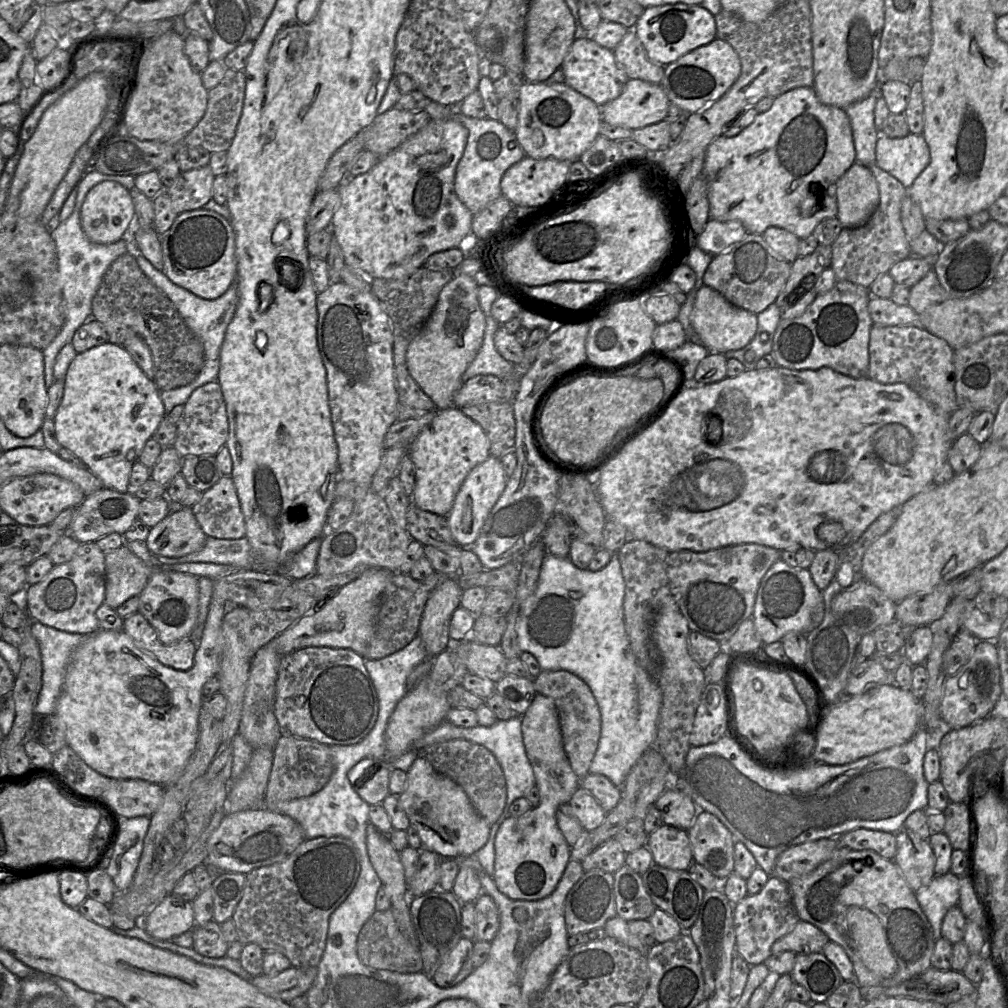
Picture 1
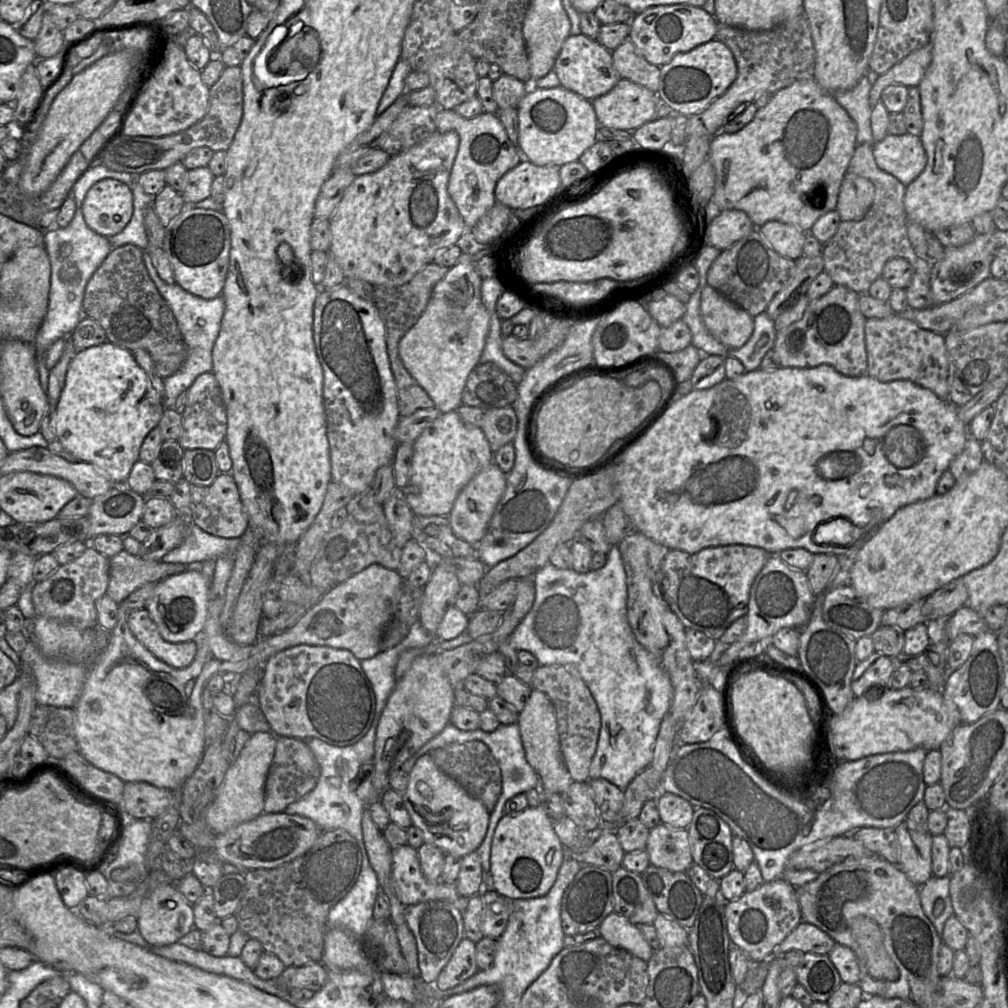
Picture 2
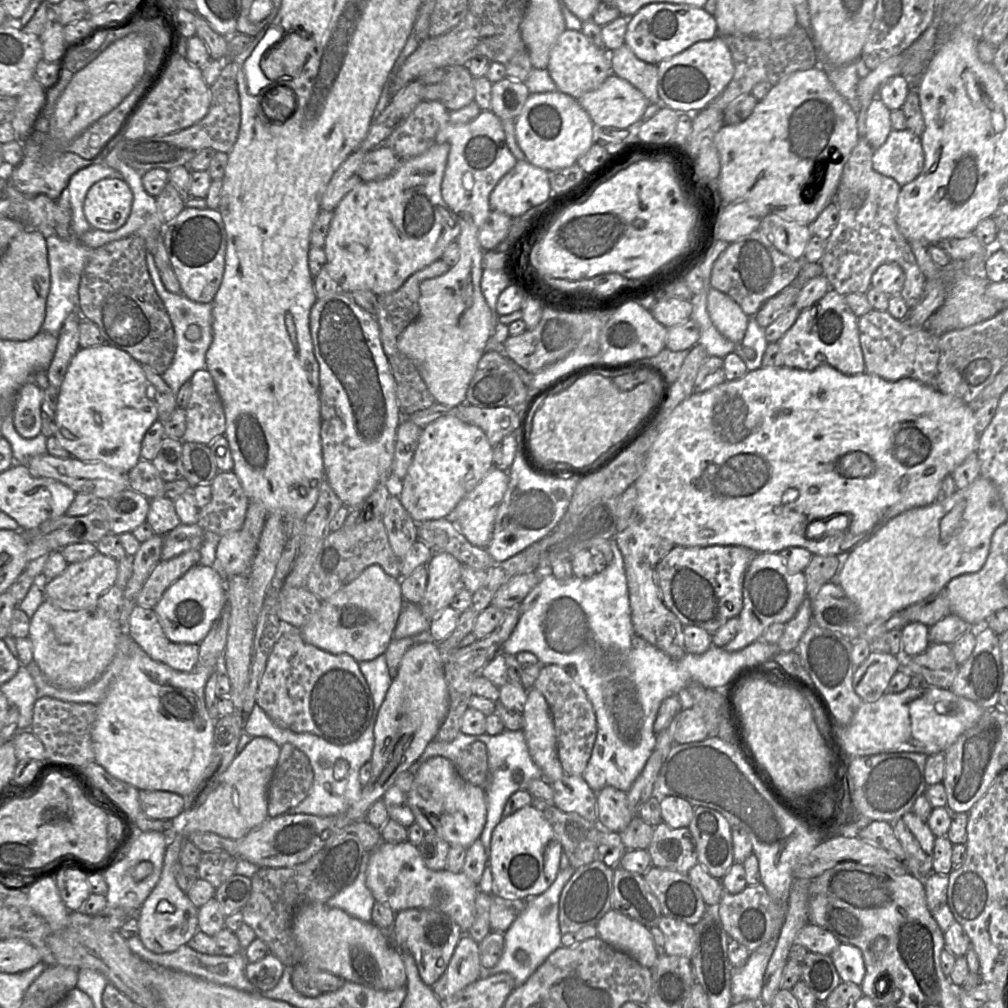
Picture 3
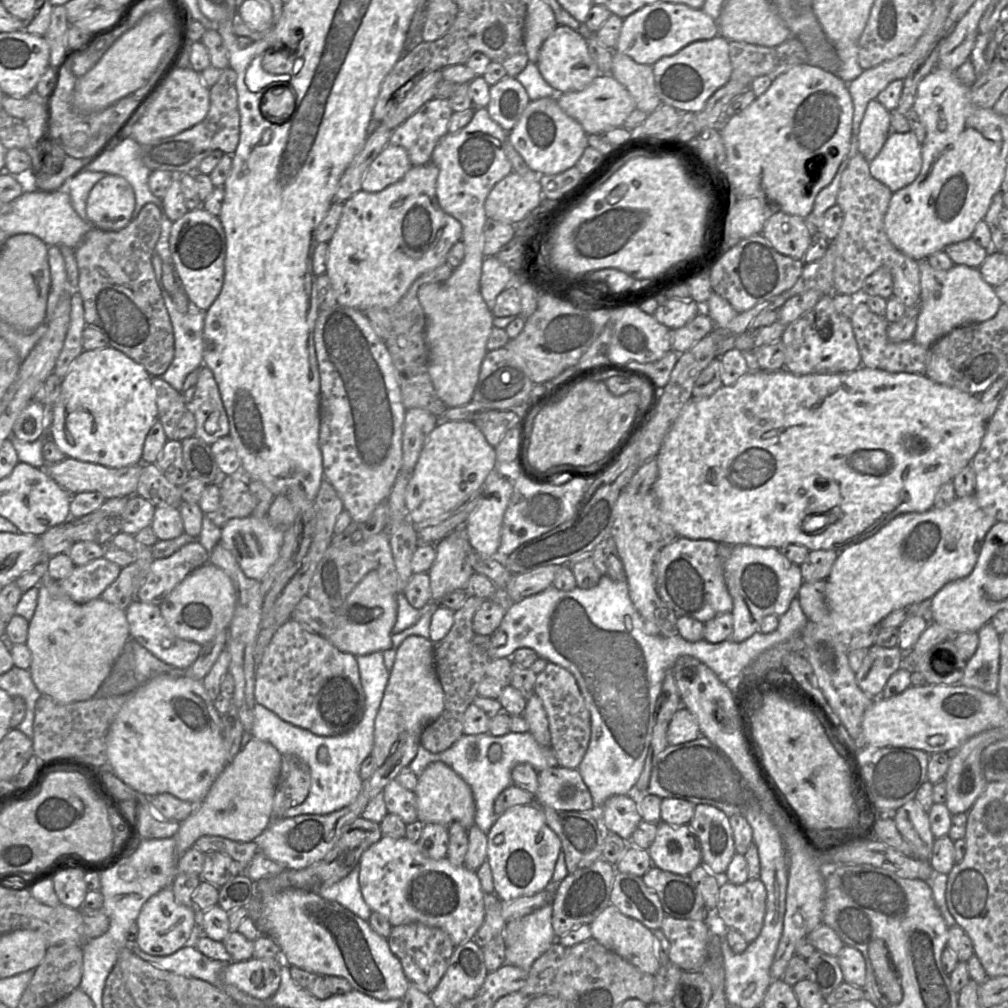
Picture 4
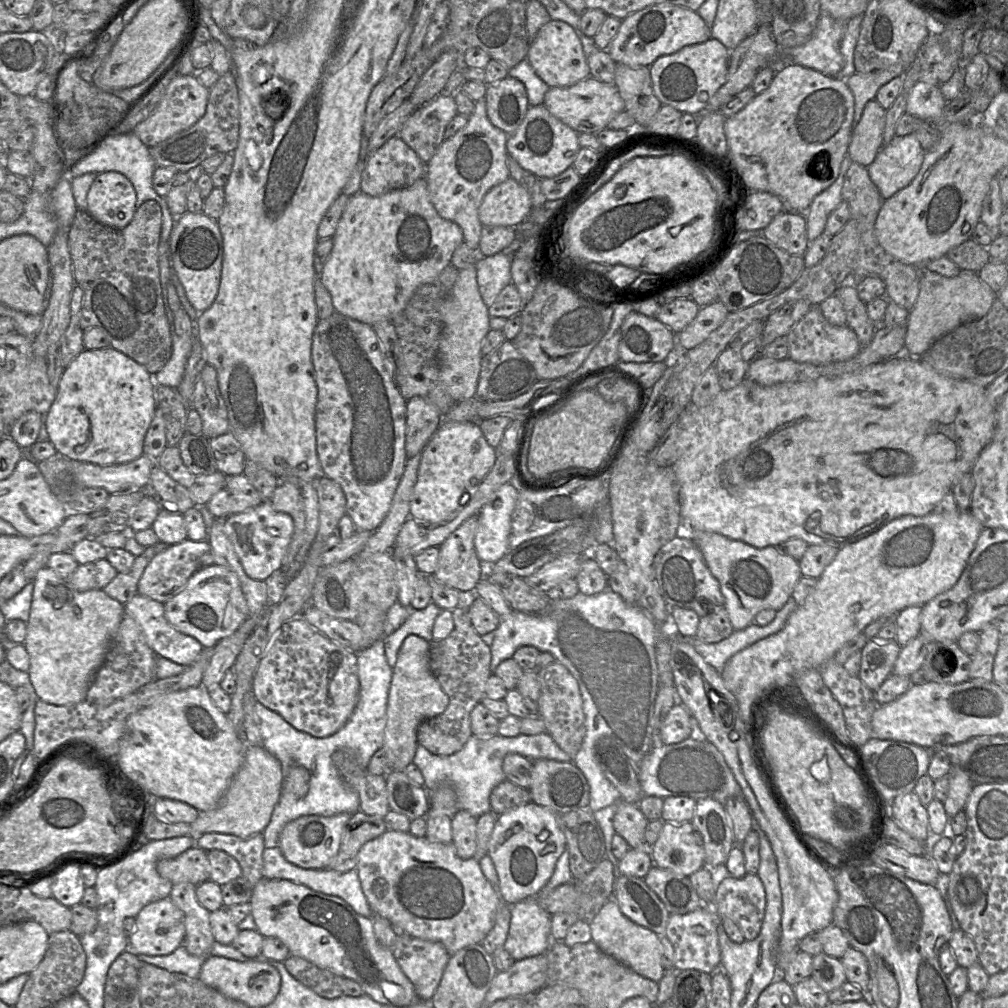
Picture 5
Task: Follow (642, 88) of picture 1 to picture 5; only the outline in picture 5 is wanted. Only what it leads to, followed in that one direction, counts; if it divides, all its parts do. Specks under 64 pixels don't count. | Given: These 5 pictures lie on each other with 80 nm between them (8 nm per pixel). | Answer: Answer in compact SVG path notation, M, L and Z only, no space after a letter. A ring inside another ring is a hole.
M588 77L568 87L551 87L545 94L543 105L561 122L577 133L597 134L607 129L610 121L625 111L625 103L615 85Z

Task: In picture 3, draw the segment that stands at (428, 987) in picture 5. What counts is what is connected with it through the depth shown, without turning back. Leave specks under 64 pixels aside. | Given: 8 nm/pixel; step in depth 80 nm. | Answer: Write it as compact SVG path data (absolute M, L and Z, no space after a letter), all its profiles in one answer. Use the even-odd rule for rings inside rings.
M410 908L398 912L388 938L399 951L410 953L423 983L431 987L445 972L458 941L463 936L459 925L448 915L424 908Z

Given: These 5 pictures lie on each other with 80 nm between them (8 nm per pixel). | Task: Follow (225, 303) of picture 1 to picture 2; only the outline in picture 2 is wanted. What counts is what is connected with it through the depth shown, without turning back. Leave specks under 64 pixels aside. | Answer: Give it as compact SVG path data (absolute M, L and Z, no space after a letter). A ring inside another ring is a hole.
M143 251L143 261L150 278L170 306L187 346L187 355L180 369L175 374L163 379L165 386L164 410L173 409L178 396L182 392L187 391L200 374L212 372L212 350L220 332L221 321L225 311L225 300L222 295L213 299L203 299L184 290L177 283L166 283L160 278L148 251Z

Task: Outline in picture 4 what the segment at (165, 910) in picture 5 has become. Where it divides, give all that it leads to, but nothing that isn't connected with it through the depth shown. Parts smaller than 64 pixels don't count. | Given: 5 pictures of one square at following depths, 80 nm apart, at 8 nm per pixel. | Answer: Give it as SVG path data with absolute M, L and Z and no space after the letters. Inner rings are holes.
M169 886L144 903L136 919L136 925L138 932L135 942L143 952L153 956L168 956L192 943L195 913L191 908L176 901L172 886Z

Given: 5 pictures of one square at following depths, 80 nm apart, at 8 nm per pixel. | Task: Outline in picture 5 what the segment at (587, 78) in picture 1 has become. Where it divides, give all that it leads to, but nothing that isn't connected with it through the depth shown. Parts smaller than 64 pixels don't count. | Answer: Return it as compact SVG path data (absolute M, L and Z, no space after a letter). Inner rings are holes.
M550 20L539 30L529 45L526 58L550 88L568 87L590 77L590 67L578 31L560 20Z

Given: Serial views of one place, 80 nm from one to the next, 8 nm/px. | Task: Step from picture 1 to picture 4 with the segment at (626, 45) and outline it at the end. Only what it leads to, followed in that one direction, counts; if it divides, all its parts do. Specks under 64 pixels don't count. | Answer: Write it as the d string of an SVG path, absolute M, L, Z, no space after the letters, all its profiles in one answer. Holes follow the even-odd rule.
M613 51L611 75L629 91L635 101L637 110L650 115L662 105L656 93L653 67L651 65L638 64L629 56Z

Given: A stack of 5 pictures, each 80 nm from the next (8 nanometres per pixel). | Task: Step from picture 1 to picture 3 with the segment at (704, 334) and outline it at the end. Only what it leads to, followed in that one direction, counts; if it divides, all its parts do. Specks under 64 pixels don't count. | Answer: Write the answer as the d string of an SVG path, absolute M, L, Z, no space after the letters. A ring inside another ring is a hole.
M710 287L707 295L707 311L715 328L728 340L742 341L750 317L729 296Z

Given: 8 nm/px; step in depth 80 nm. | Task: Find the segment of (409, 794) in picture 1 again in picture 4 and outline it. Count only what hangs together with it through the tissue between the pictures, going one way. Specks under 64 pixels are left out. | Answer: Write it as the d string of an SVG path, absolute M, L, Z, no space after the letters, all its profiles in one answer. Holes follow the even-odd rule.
M443 762L430 763L418 777L417 785L413 790L416 797L417 820L424 825L427 823L442 824L449 826L452 822L460 823L467 830L475 824L475 801L470 786Z

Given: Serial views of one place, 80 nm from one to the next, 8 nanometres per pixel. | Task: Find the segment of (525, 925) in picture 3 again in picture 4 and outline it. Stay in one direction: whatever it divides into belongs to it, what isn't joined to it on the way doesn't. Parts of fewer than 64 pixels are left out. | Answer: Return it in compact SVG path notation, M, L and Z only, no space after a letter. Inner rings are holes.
M548 903L521 918L522 932L515 943L506 947L503 965L514 965L529 972L533 963L557 940L552 926L552 912L552 903Z

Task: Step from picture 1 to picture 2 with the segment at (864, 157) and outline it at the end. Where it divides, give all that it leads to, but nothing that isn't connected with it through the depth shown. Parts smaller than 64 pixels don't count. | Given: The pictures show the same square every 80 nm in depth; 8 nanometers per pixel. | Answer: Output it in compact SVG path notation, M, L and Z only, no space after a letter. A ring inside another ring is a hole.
M869 72L852 89L833 93L838 104L856 123L858 145L874 144L870 126L872 106L869 103L869 93L876 76L875 73Z

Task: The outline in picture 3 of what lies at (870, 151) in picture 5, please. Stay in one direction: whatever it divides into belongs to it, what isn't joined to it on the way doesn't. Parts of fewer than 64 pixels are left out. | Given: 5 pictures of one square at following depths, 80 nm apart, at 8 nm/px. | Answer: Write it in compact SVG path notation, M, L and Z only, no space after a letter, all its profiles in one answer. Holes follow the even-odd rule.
M878 97L872 100L866 111L864 138L873 150L883 145L892 131L890 113Z

